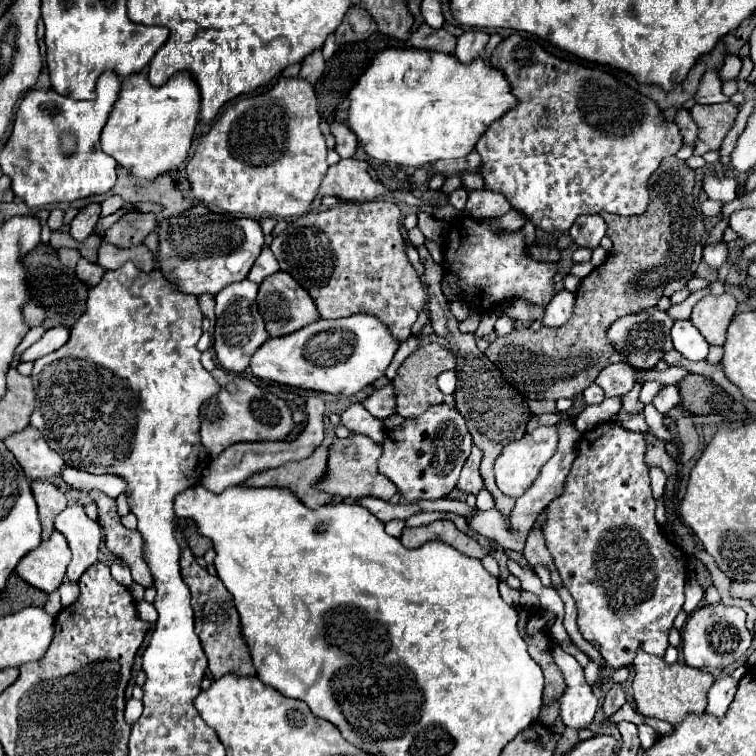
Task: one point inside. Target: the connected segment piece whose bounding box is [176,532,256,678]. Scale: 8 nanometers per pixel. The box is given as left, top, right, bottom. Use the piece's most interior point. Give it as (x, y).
(217, 624)

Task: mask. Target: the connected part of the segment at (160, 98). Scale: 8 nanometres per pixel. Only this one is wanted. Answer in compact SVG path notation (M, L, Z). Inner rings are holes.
M146 70L126 76L120 98L116 100L102 130L102 150L130 174L152 182L186 160L194 128L198 124L198 110L200 88L190 72L174 74L160 88L150 86Z

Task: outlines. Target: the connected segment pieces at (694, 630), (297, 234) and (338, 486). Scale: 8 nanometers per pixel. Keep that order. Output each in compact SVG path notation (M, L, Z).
M702 606L690 614L686 626L682 628L682 654L686 664L700 670L724 670L738 660L742 660L752 644L752 636L746 630L746 612L736 606Z
M374 200L374 202L342 202L334 208L322 212L308 212L288 224L288 228L278 234L270 248L278 258L280 270L288 272L302 284L314 298L322 318L344 318L352 314L372 314L390 326L390 332L404 342L412 332L412 324L418 312L424 308L426 292L420 276L408 262L404 254L404 236L400 232L400 208L394 202Z
M356 434L352 438L336 438L328 454L328 474L318 484L318 488L322 488L324 492L330 492L332 496L340 496L344 500L356 500L362 496L390 500L398 492L398 488L392 480L388 480L384 474L378 472L380 456L382 456L382 446L378 446L368 436Z

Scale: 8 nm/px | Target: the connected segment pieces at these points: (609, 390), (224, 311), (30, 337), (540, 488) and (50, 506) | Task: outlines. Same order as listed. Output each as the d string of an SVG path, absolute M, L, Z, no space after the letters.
M612 364L606 366L596 384L604 390L606 396L624 396L636 382L636 370L630 364Z
M242 280L238 284L226 286L216 294L216 328L214 328L214 350L220 366L228 372L244 372L250 364L252 354L270 338L264 320L256 306L258 284L250 280Z
M38 326L38 328L32 328L26 336L24 336L24 340L22 340L22 344L16 348L16 354L14 356L14 360L12 360L10 367L11 368L17 368L18 364L20 364L22 352L26 350L26 348L30 348L36 340L40 340L42 338L42 334L46 332L46 328L44 326Z
M562 420L558 424L558 432L560 432L560 442L558 442L558 450L556 454L544 464L538 480L532 484L532 488L528 488L518 500L516 500L516 506L514 510L504 516L500 514L496 508L494 510L476 510L474 516L468 516L466 522L468 526L480 534L480 536L486 536L490 540L494 540L496 544L500 544L502 548L510 548L510 550L516 550L516 552L524 552L524 544L526 544L526 536L530 532L530 528L534 526L538 514L546 508L546 504L550 504L550 500L554 500L554 496L558 496L558 492L562 492L562 486L564 486L564 480L570 472L570 464L574 462L574 456L576 456L576 442L580 440L580 432L572 426L570 420Z
M34 480L32 482L32 492L38 504L38 514L40 514L40 524L42 524L42 540L50 538L54 530L54 516L66 508L66 496L64 492L46 480Z

